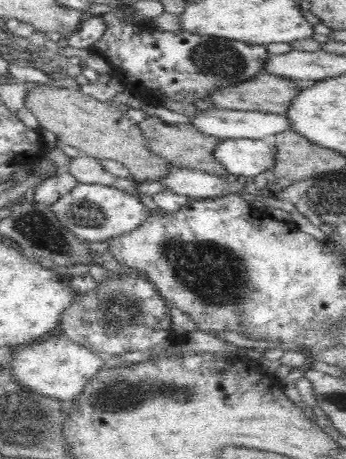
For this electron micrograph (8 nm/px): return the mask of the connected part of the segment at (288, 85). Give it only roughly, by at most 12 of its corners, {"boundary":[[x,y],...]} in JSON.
{"boundary":[[265,70],[222,90],[217,108],[285,114],[297,79]]}

